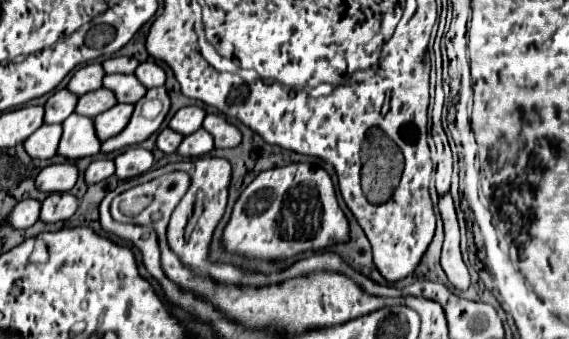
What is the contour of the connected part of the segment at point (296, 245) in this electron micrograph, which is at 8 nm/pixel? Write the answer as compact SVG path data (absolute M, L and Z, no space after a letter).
M293 163L259 173L237 199L231 221L227 223L223 233L223 243L229 251L237 251L247 257L259 259L287 259L305 251L321 251L335 243L345 243L347 239L349 223L343 211L339 209L333 181L323 167L315 167L309 163Z

